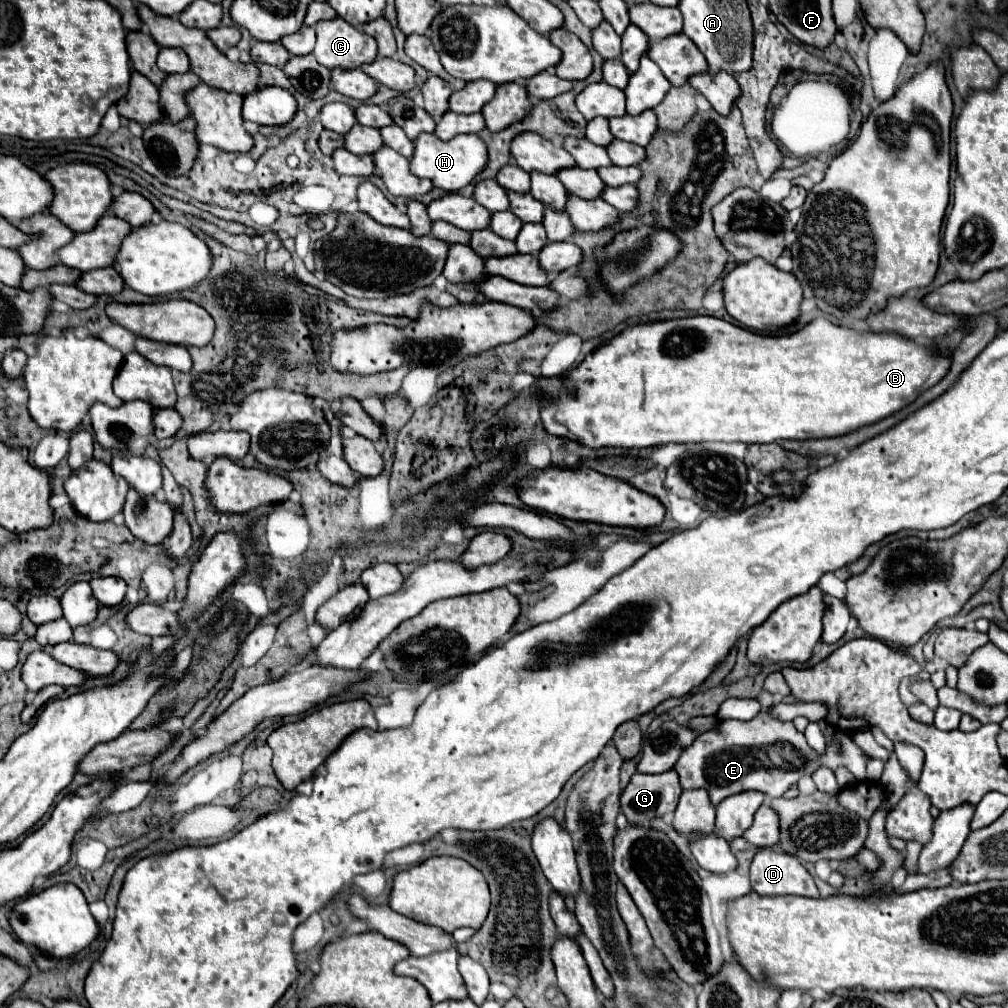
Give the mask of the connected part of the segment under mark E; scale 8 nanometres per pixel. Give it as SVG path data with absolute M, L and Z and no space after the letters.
M758 713L748 721L720 721L714 729L698 735L694 743L682 751L674 771L680 775L682 789L706 789L710 801L718 805L722 799L748 789L762 791L770 799L782 797L790 785L796 785L802 777L810 777L818 767L828 767L832 771L844 767L858 781L866 781L866 761L862 751L846 733L836 731L832 741L826 741L826 751L816 753L806 743L804 733L794 727L794 723Z

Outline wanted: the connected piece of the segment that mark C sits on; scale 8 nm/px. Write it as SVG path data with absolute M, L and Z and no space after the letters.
M336 17L330 21L318 21L316 29L316 47L314 57L324 67L342 67L356 69L364 63L376 59L376 41L358 27Z

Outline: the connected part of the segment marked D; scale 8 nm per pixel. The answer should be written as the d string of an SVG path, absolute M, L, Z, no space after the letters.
M760 849L750 867L752 889L758 895L802 895L818 897L812 875L796 857L772 849Z

